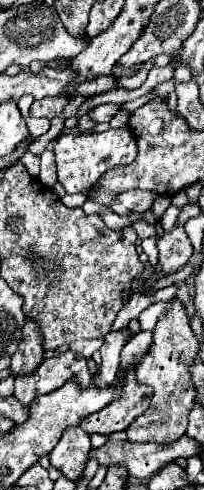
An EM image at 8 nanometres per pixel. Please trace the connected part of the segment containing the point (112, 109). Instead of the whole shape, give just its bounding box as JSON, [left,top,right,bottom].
[90,105,120,123]

